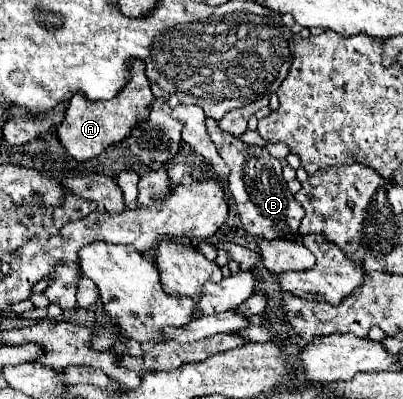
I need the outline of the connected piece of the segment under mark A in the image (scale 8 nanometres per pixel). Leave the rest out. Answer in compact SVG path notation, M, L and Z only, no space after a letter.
M133 60L130 66L130 82L112 100L90 102L82 96L70 98L68 108L64 112L64 120L58 126L58 140L76 162L96 158L108 146L124 140L128 136L128 132L132 130L132 126L148 116L148 108L154 100L154 94L150 92L150 82L146 78L145 67L143 60Z

